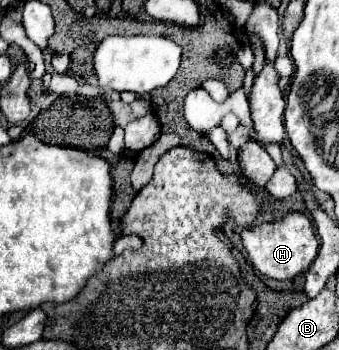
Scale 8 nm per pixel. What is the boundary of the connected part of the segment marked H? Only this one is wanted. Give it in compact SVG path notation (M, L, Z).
M291 211L283 219L245 229L239 233L239 237L243 241L243 247L247 249L247 255L253 263L253 267L257 271L261 271L263 275L267 275L271 279L279 279L279 281L295 279L297 275L305 273L311 267L313 259L317 257L317 249L319 249L319 241L315 237L313 223L307 219L307 215L303 215L299 211Z

